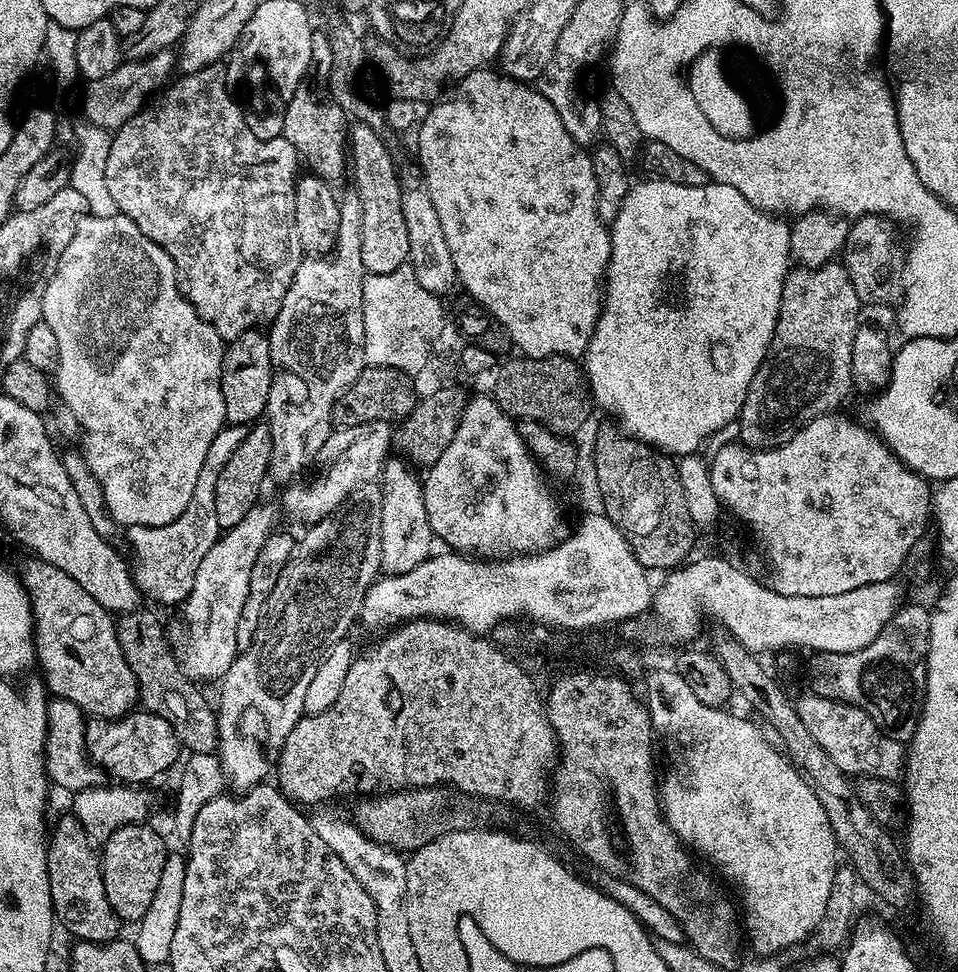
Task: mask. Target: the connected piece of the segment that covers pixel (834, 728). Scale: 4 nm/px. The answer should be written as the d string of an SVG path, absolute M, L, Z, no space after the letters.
M809 691L808 696L796 696L794 703L798 718L806 730L830 754L830 759L838 770L842 770L849 778L861 776L873 776L883 780L896 780L903 773L904 761L906 759L906 748L901 741L888 735L879 724L866 714L857 704L847 704L841 700L831 700L817 692Z

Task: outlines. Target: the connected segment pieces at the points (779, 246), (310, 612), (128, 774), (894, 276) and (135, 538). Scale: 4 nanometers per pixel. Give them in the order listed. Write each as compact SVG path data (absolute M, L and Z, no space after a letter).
M657 178L644 179L646 180L641 184L633 183L629 187L626 198L622 198L622 210L618 210L618 214L610 222L610 262L602 281L598 322L582 357L582 367L591 399L597 409L605 408L610 415L617 416L612 418L618 421L619 427L629 436L636 437L643 444L651 444L653 448L673 458L679 458L699 453L700 443L707 436L722 431L731 420L733 423L739 417L746 402L746 394L750 390L750 382L754 382L754 374L758 374L758 366L762 366L778 326L782 286L790 271L792 255L790 224L787 219L764 212L746 202L746 198L742 198L742 194L734 190L734 186L715 182L686 186Z
M379 483L363 484L350 493L338 510L303 529L304 537L296 540L296 549L286 566L282 566L282 574L278 574L278 582L260 613L250 646L237 655L230 670L220 677L220 701L214 704L218 730L215 754L220 758L225 781L240 788L236 790L255 788L269 779L270 756L268 760L264 747L271 740L283 742L290 730L294 730L301 716L305 715L306 690L314 679L314 670L318 670L318 662L334 642L349 635L352 623L357 623L364 595L381 571L382 500L383 490Z
M133 710L119 720L89 723L84 733L84 744L93 764L103 771L105 768L116 779L113 781L128 786L147 785L147 780L162 775L176 759L179 761L182 753L180 739L174 734L170 722L166 722L166 718L158 718L158 714L143 710Z
M887 216L857 217L850 225L842 253L842 263L861 303L897 303L903 297L903 247L898 244L898 228Z
M228 424L221 428L220 433L210 442L210 450L206 450L206 462L202 462L202 471L198 474L198 486L194 486L194 498L190 498L190 506L174 518L174 522L166 522L166 526L134 526L127 529L128 544L132 547L132 556L136 559L134 564L134 579L137 588L145 597L157 600L160 604L183 605L184 599L190 594L194 586L194 574L198 572L198 562L206 558L206 550L214 546L214 542L222 534L220 523L218 522L218 510L214 506L214 486L218 486L218 474L222 474L222 466L230 462L230 454L238 450L242 443L242 438L246 438L248 428L239 424Z

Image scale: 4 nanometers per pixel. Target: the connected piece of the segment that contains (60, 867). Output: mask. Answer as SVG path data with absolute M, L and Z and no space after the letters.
M71 814L58 817L56 825L53 828L51 825L46 843L48 845L48 877L50 878L52 911L59 927L61 924L70 935L76 936L72 938L80 942L105 944L108 940L117 939L121 935L122 921L106 898L106 886L100 869L101 853L94 841L86 834L86 830L82 830L82 822L78 822L78 818Z

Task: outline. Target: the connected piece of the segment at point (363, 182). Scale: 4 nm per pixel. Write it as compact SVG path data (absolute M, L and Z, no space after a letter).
M353 123L350 128L350 172L355 176L354 191L362 202L362 262L365 273L374 275L389 274L399 267L408 264L410 254L410 237L406 235L406 221L402 218L402 179L398 171L397 161L392 158L392 152L384 145L385 137L370 130L370 126Z

